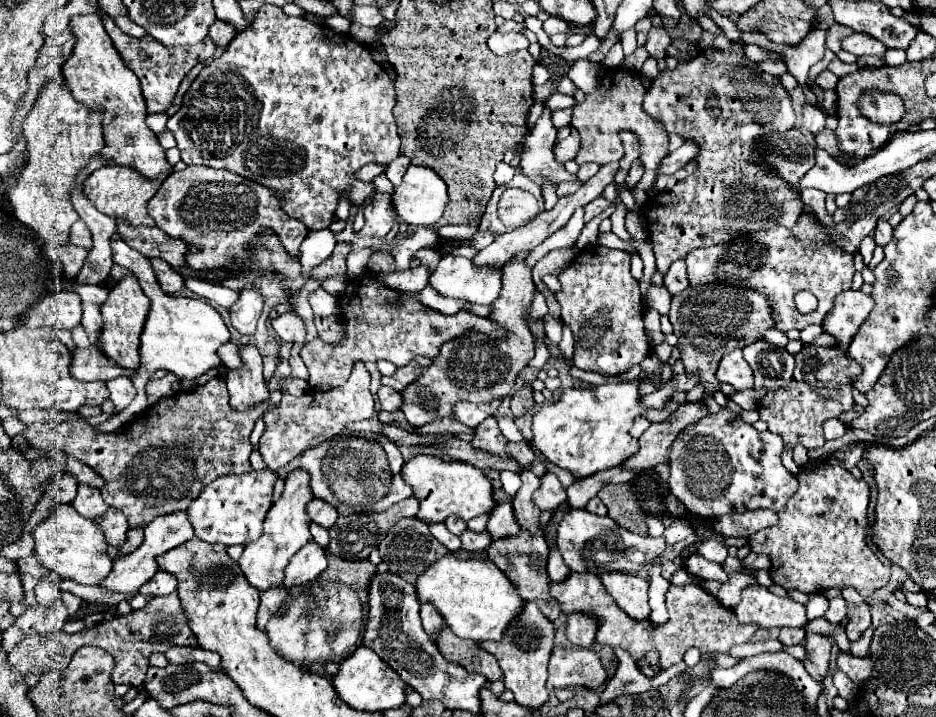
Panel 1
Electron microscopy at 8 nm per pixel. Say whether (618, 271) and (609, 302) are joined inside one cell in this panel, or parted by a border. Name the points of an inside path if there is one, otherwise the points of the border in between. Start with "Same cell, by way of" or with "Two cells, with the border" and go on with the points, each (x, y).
Same cell, by way of (610, 287)

